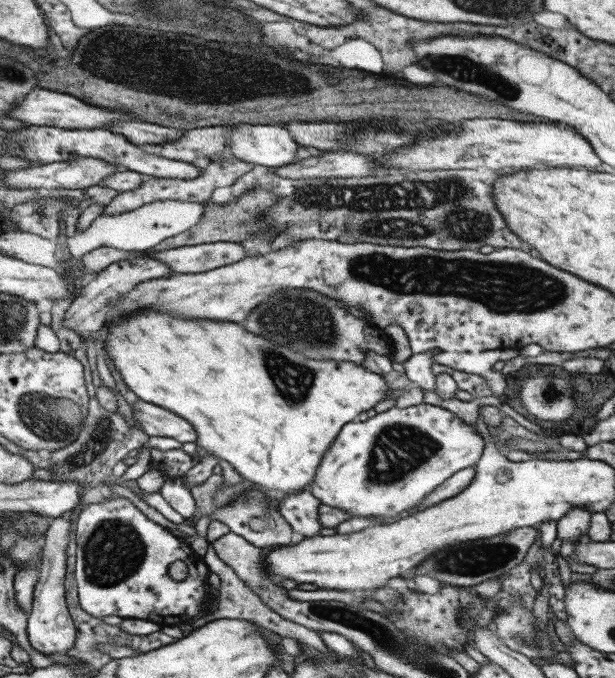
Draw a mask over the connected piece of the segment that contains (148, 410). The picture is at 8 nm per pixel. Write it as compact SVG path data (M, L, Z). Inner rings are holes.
M137 400L133 408L133 416L135 422L141 426L141 430L145 434L151 436L167 436L173 438L177 442L197 442L197 432L195 428L183 420L181 416L177 416L175 412L169 412L165 408L159 408L155 404Z

